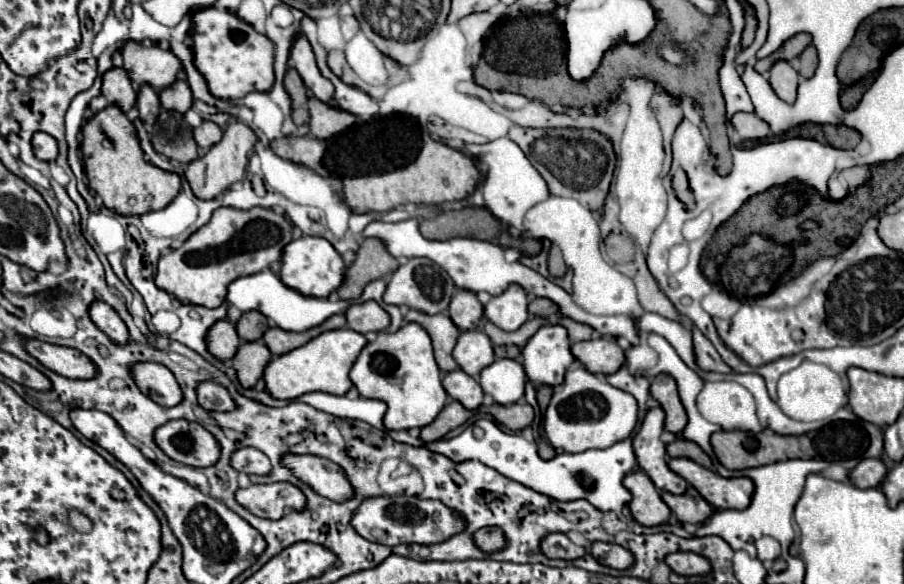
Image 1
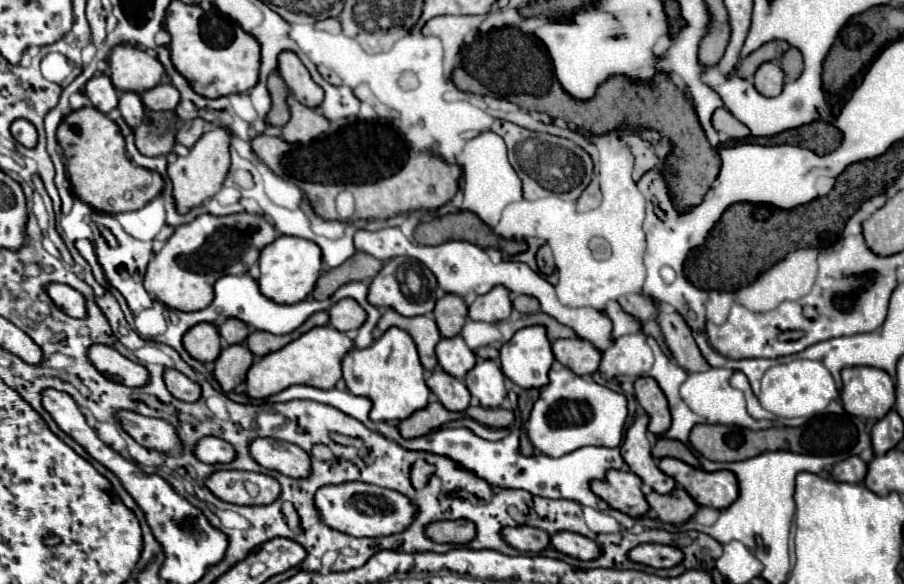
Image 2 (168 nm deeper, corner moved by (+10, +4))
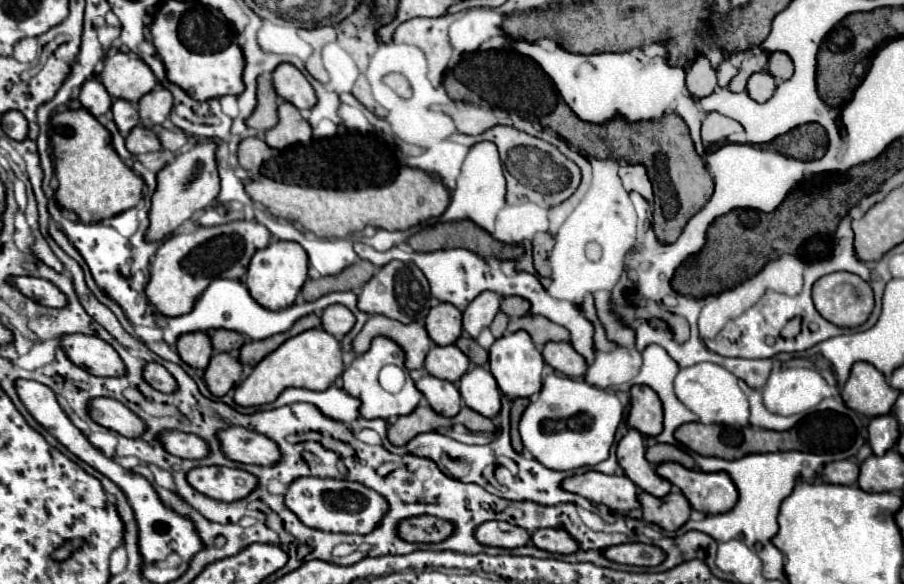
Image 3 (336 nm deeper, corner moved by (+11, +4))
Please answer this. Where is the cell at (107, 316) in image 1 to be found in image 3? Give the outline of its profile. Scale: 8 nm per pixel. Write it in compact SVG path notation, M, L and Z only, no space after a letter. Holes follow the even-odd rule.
M24 275L24 277L10 277L8 283L16 287L20 293L24 293L28 299L44 307L66 307L66 297L60 293L58 287L54 287L46 279Z

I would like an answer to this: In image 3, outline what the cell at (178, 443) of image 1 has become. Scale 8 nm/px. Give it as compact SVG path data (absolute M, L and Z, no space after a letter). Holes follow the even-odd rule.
M94 397L88 403L88 415L98 425L116 431L124 437L138 437L144 431L144 423L138 415L134 415L128 407L124 407L116 399Z

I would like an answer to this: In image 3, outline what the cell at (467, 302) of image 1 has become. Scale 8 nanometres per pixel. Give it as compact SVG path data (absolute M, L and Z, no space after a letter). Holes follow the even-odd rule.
M438 303L426 317L426 331L436 345L452 345L462 333L462 313L450 303Z

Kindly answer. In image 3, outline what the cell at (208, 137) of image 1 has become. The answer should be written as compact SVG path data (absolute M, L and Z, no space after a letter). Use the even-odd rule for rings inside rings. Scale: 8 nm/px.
M154 127L154 131L162 143L162 149L168 149L172 153L180 153L182 147L188 143L188 135L184 135L184 131L178 127L172 127L172 129Z

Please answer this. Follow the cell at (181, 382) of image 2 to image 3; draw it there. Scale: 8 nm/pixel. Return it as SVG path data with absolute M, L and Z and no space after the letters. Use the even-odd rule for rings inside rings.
M146 363L144 369L142 369L142 377L144 381L148 381L150 387L154 387L156 391L162 391L162 393L172 393L176 391L176 381L174 377L158 363Z

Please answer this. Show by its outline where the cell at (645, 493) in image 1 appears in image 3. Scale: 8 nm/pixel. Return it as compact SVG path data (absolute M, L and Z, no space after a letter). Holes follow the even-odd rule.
M586 471L566 477L560 487L564 491L582 495L596 505L606 505L610 511L632 511L640 507L636 499L636 485L626 475L618 477L598 471Z

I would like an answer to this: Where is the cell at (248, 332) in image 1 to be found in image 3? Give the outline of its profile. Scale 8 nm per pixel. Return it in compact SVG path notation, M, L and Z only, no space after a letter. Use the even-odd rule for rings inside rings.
M216 329L212 333L212 347L218 353L236 353L242 345L244 345L244 339L240 333L224 331L224 329Z

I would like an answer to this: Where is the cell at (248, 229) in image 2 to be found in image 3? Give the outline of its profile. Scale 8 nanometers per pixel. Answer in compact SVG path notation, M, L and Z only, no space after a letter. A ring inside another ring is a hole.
M230 221L216 227L198 227L194 233L172 235L158 247L154 263L150 265L146 297L166 317L186 315L214 279L240 279L246 273L254 251L268 243L270 231L258 221Z

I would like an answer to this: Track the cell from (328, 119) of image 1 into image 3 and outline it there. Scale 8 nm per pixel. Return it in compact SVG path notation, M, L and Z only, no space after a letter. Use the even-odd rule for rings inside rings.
M292 103L278 105L278 123L266 131L266 145L272 149L284 149L294 143L308 143L312 137L312 127L300 115Z

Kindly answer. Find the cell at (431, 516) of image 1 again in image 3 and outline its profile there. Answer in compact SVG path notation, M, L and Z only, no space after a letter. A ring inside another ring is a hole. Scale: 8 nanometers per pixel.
M322 477L294 479L284 493L284 505L306 527L320 529L320 531L334 531L334 533L360 533L360 535L372 531L380 523L384 511L388 509L384 497L364 487L362 483L354 483L346 479L322 479Z

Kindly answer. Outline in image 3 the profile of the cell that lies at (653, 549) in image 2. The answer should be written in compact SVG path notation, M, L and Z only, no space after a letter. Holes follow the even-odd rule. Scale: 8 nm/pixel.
M644 543L612 545L606 547L602 555L610 561L624 563L624 565L638 565L638 567L654 567L664 561L664 551L660 551L660 547L644 545Z

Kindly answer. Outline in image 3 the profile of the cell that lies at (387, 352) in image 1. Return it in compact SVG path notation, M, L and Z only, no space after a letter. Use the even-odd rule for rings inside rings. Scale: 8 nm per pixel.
M376 337L376 339L372 339L370 349L364 355L356 357L352 361L352 365L342 373L344 391L360 401L358 411L366 419L376 419L376 417L380 417L380 419L394 419L394 417L400 417L400 415L408 415L408 413L412 413L416 409L418 401L422 399L422 395L416 389L416 385L414 385L412 377L408 375L408 371L406 371L406 383L404 383L404 387L402 387L400 393L388 393L388 391L384 391L380 387L378 373L388 363L394 363L394 365L398 365L398 367L402 367L406 371L406 367L404 367L404 351L392 339L388 339L388 337Z

